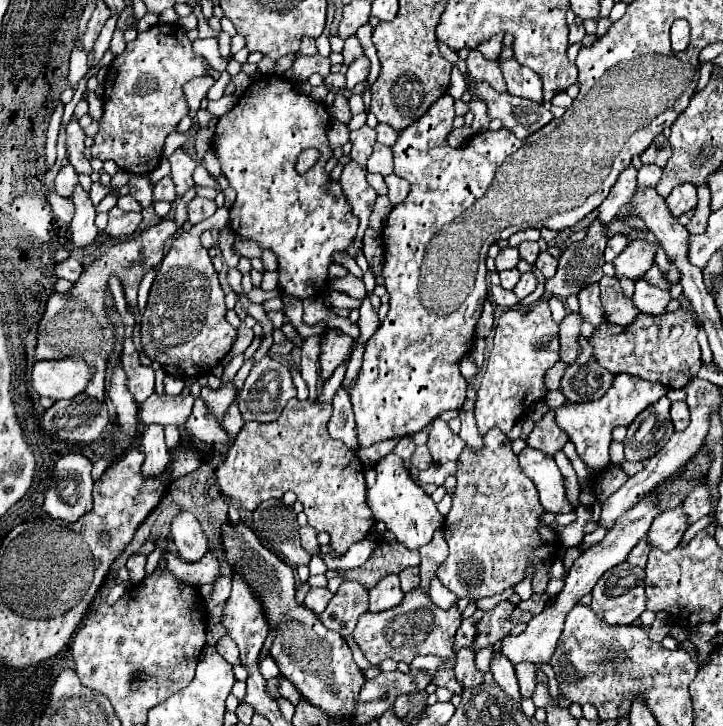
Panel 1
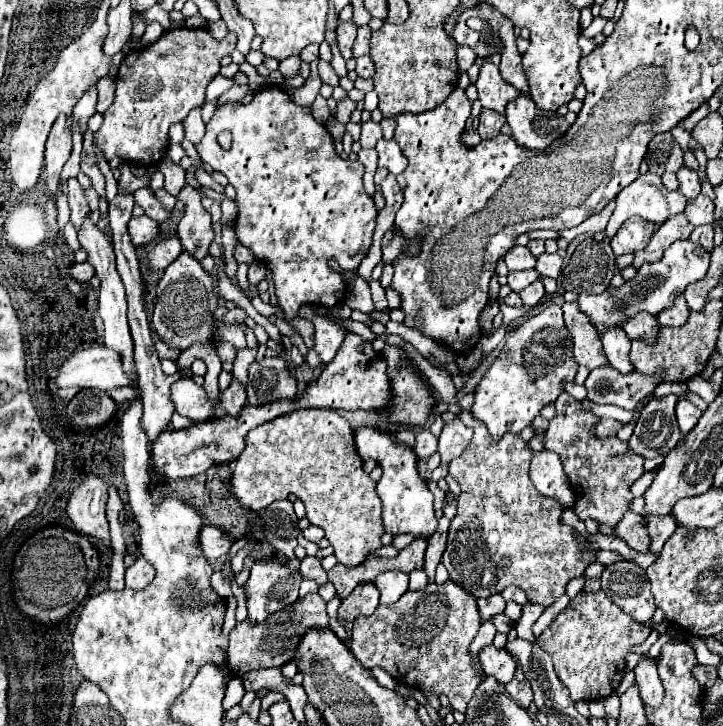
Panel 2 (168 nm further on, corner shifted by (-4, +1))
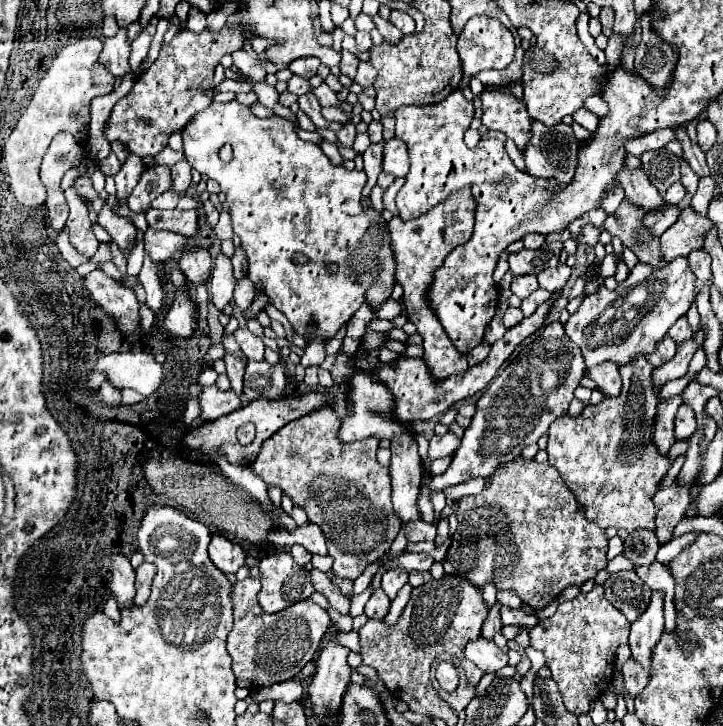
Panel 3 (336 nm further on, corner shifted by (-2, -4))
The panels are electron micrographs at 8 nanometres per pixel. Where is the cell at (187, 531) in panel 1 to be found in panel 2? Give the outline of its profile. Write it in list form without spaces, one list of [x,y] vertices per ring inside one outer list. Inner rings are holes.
[[[203,526],[201,530],[201,536],[199,536],[199,546],[203,550],[203,554],[215,562],[219,558],[225,558],[229,554],[229,548],[231,548],[233,540],[221,530],[221,528],[215,528],[215,526]]]

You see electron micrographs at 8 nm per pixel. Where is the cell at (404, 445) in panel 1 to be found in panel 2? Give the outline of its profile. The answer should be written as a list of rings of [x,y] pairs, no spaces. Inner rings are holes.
[[[429,430],[417,432],[417,440],[413,446],[417,458],[429,458],[437,450],[437,436],[433,436]]]

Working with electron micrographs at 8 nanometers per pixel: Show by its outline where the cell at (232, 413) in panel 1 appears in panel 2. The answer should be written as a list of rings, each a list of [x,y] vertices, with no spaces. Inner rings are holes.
[[[233,378],[229,388],[221,392],[221,408],[225,410],[225,414],[237,416],[245,404],[247,404],[245,386],[241,382],[237,382],[237,378]]]

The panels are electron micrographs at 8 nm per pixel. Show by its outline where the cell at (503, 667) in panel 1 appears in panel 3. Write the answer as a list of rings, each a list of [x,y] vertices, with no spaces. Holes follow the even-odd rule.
[[[481,637],[467,643],[465,657],[473,661],[483,673],[495,673],[507,665],[507,653],[501,651],[493,641],[487,641]]]

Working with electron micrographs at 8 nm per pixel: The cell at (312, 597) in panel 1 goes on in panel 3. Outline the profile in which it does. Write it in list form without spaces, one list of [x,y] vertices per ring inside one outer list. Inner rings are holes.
[[[245,579],[233,583],[231,591],[235,625],[227,637],[227,651],[233,657],[231,669],[237,677],[237,687],[247,687],[247,689],[253,689],[257,685],[263,687],[271,683],[281,683],[297,677],[303,665],[311,661],[321,637],[331,625],[327,611],[315,605],[311,599],[299,601],[275,615],[267,615],[259,607],[257,597],[251,595],[257,593],[257,589],[259,589],[259,579]]]

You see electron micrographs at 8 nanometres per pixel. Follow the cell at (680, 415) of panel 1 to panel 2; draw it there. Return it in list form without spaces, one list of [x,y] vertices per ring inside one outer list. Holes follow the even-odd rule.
[[[681,398],[677,402],[675,414],[677,414],[677,422],[679,422],[679,428],[681,428],[683,434],[693,430],[695,424],[699,422],[699,418],[701,418],[701,410],[695,404],[691,404],[689,400],[685,400],[685,398]]]

